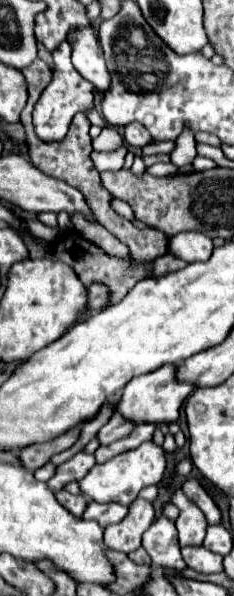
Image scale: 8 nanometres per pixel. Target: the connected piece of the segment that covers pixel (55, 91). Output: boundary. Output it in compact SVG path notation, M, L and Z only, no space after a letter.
M63 40L61 46L57 46L53 50L53 62L55 62L55 72L53 72L53 80L51 84L43 90L35 110L33 110L33 124L35 124L35 132L41 140L49 142L57 142L67 134L67 128L71 124L71 118L77 112L85 112L87 108L93 106L93 84L89 84L89 80L85 80L77 70L73 70L71 64L71 44L69 40Z

